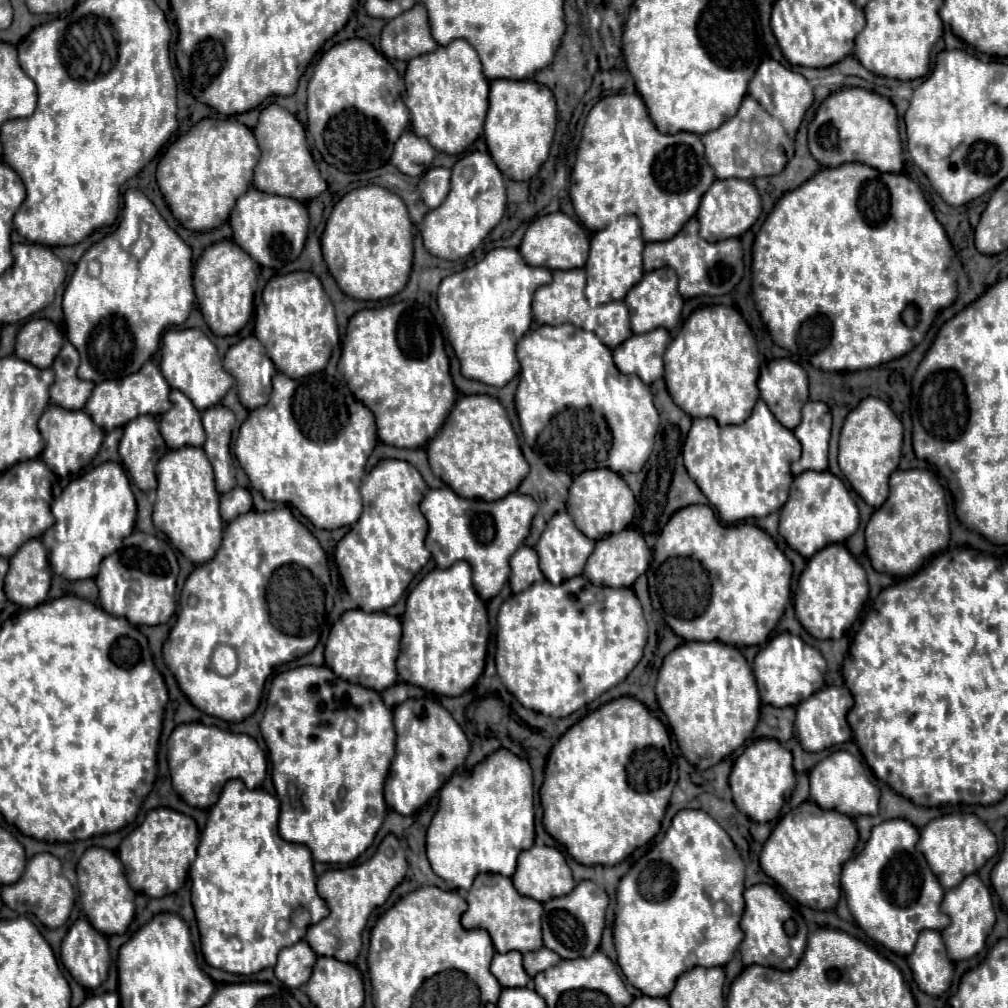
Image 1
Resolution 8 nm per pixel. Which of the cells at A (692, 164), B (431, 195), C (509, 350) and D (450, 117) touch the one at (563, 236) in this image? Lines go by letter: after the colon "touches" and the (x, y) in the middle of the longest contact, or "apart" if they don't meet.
A: touches (583, 226)
B: apart
C: touches (532, 264)
D: apart

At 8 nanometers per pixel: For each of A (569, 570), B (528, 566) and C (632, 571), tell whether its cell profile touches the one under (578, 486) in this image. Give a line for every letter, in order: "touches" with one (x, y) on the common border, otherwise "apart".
A: touches (577, 527)
B: apart
C: touches (613, 534)

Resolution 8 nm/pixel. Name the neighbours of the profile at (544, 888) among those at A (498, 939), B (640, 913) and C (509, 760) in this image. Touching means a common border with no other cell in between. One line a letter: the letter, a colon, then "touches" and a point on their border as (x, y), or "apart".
A: touches (521, 893)
B: apart
C: touches (517, 858)

